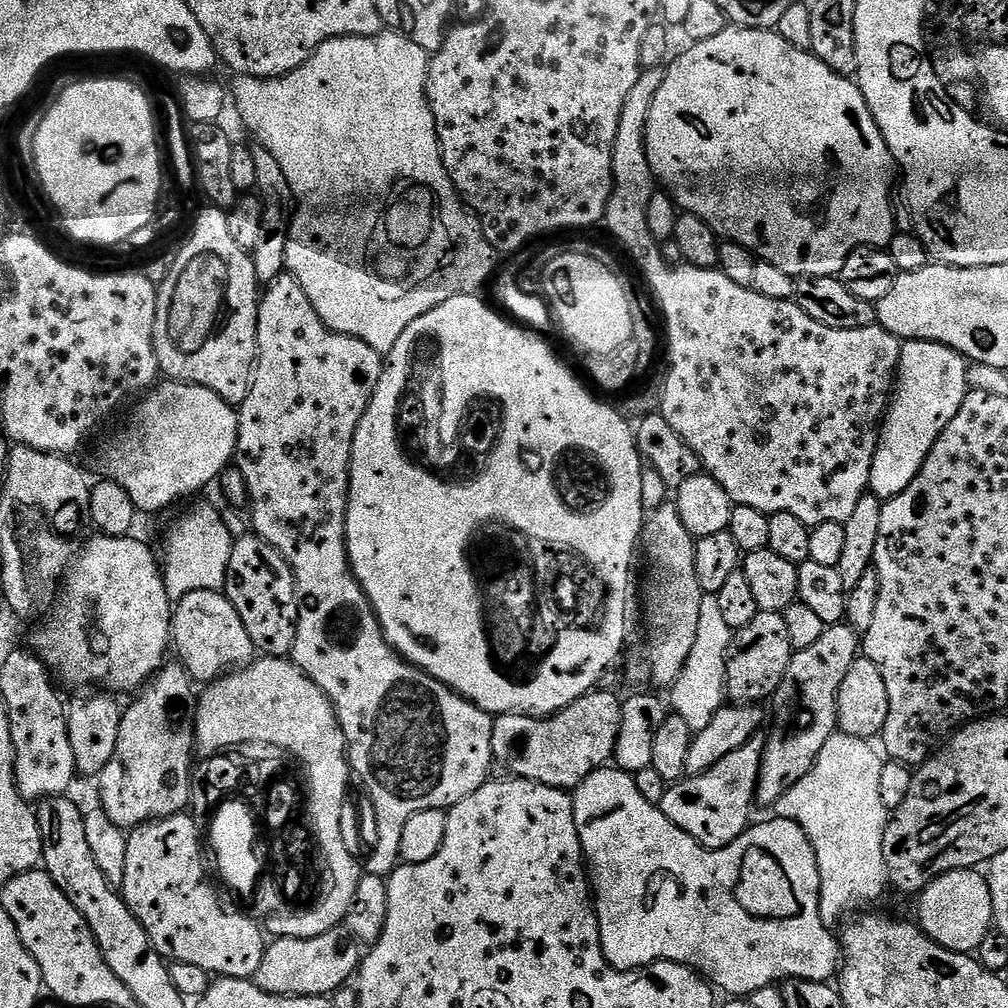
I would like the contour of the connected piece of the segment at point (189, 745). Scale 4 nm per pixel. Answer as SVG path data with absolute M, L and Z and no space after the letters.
M168 662L139 689L137 700L123 709L114 758L98 777L99 803L114 826L131 830L152 820L179 816L193 799L192 752L194 756L198 748L193 708L198 696L192 687L194 681L183 667Z

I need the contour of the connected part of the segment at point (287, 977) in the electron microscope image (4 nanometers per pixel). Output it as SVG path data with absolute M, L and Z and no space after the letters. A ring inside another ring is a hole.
M341 926L318 938L301 940L273 939L264 949L262 966L258 966L254 982L275 996L326 996L349 983L357 975L362 948L353 940L347 927Z

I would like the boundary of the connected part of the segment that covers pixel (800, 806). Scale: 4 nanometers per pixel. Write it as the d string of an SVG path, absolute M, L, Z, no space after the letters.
M838 730L828 739L826 746L822 746L822 754L818 754L809 772L797 784L790 786L786 794L782 794L778 805L779 819L792 820L802 826L808 841L812 843L820 875L820 913L822 922L829 926L839 925L845 919L843 916L848 908L878 899L884 887L887 889L890 884L888 863L884 857L884 835L888 829L890 810L882 806L881 793L882 766L885 761L872 746L869 741Z

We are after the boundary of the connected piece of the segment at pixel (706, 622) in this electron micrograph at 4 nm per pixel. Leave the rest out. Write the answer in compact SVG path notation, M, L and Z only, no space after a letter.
M705 594L702 598L702 611L698 613L698 635L694 638L694 646L690 650L690 658L686 658L686 666L682 666L682 672L678 674L678 678L670 685L670 693L672 692L672 704L670 700L670 708L675 715L680 716L685 720L686 726L690 726L690 730L693 734L706 730L706 726L710 726L710 722L714 718L716 711L722 707L726 700L726 689L724 687L724 679L728 677L726 674L726 654L728 653L728 647L732 641L733 629L730 626L726 626L726 618L722 615L722 610L718 607L718 598L715 594Z

